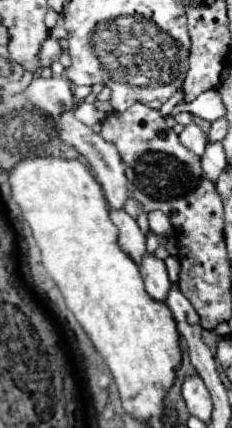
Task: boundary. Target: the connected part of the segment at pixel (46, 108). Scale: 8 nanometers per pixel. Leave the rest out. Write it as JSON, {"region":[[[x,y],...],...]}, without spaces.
{"region":[[[36,77],[36,79],[32,79],[32,83],[24,91],[24,95],[48,115],[58,115],[58,113],[62,113],[62,109],[74,111],[74,107],[76,107],[72,91],[70,91],[70,83],[66,79]]]}

